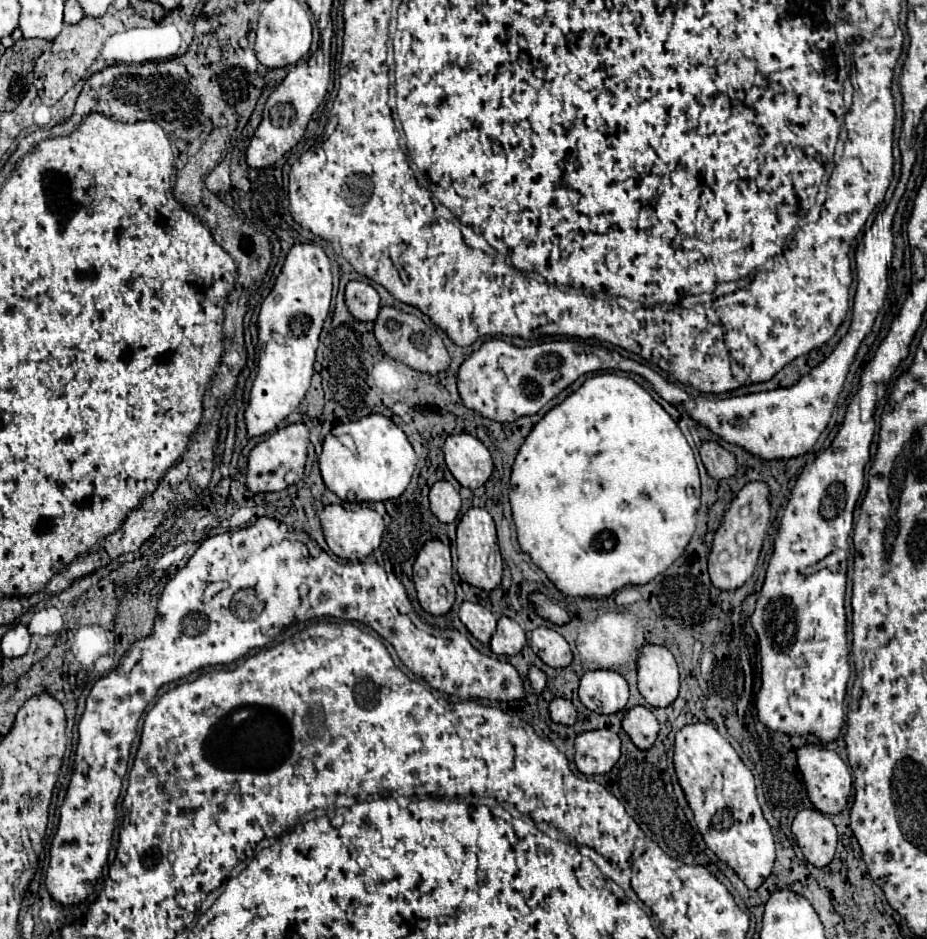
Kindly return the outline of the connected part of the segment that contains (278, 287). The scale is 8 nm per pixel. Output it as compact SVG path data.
M316 243L294 245L284 261L274 289L264 299L258 315L258 375L244 413L250 437L266 435L286 419L304 399L314 375L318 335L330 311L332 271L330 259Z

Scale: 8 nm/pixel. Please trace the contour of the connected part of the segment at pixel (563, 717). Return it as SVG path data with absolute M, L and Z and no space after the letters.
M556 697L550 703L548 711L550 711L550 717L552 717L554 723L574 725L574 721L576 721L576 709L574 709L574 705L568 699L564 699L564 697Z

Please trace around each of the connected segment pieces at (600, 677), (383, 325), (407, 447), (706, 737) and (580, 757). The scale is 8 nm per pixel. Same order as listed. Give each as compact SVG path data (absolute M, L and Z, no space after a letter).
M588 671L580 679L580 701L594 713L612 715L628 703L628 683L616 671Z
M382 307L378 319L374 321L374 335L380 343L380 349L390 359L408 365L414 371L436 375L450 367L450 355L448 355L440 335L416 315L408 315L396 307Z
M368 415L360 421L336 425L324 439L322 453L318 457L320 473L326 487L342 501L386 501L404 493L416 467L416 453L406 439L404 431L384 415Z
M710 723L686 725L676 733L674 767L708 849L712 849L720 861L728 863L748 889L758 889L772 873L776 847L772 829L756 799L752 771Z
M586 731L574 741L576 767L586 777L608 773L620 759L620 737L610 731Z

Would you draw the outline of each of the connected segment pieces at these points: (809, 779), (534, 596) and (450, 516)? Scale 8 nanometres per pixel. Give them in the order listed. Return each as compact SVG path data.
M814 743L804 745L804 747L798 749L798 767L802 771L808 797L820 813L834 815L834 813L840 813L846 807L848 795L850 795L850 789L852 789L852 775L848 771L846 763L840 759L840 755L836 751L826 751L824 747L814 745Z
M530 593L530 603L534 605L534 611L542 617L542 619L548 619L550 623L554 623L554 625L564 625L564 623L568 623L570 621L570 617L568 617L568 613L564 611L564 609L560 609L558 605L554 605L546 595L542 595L542 593Z
M438 481L430 489L430 511L442 523L454 523L460 513L460 493L448 483Z

